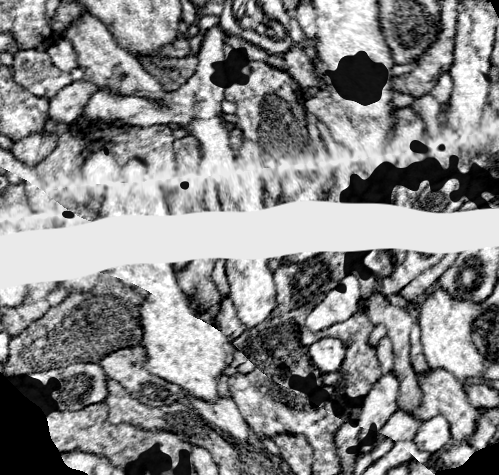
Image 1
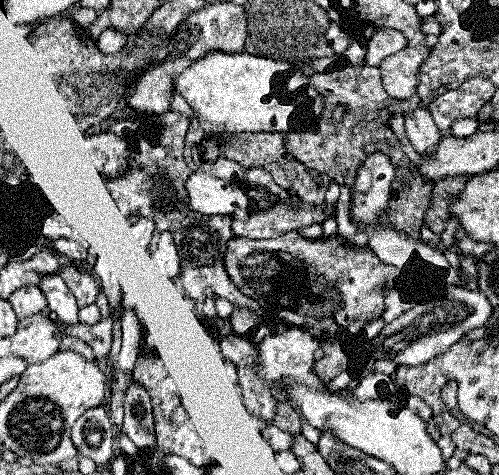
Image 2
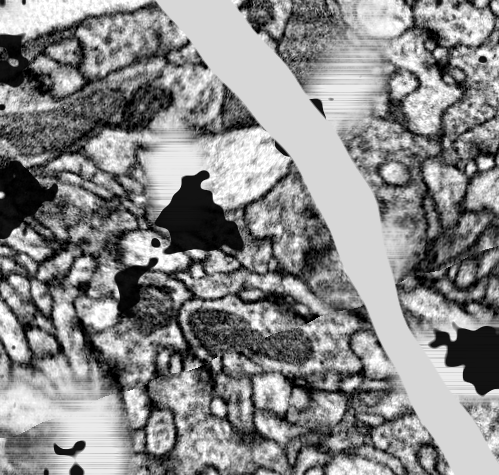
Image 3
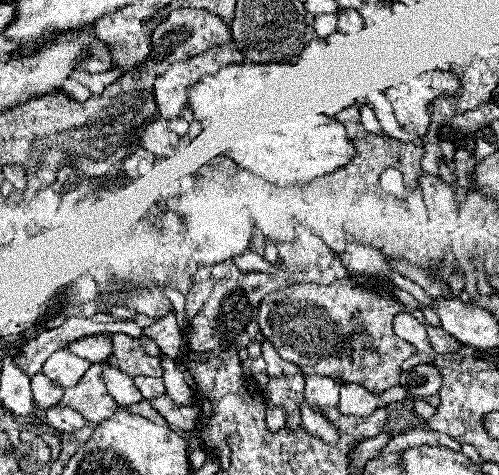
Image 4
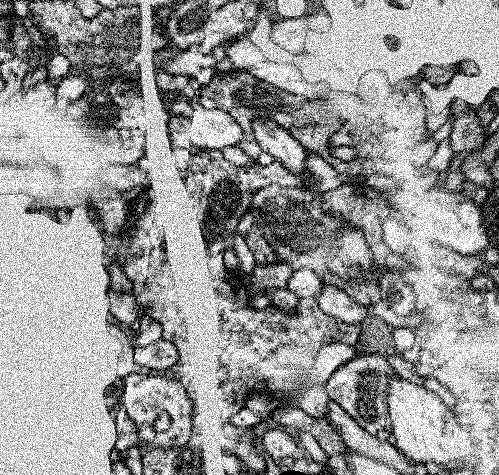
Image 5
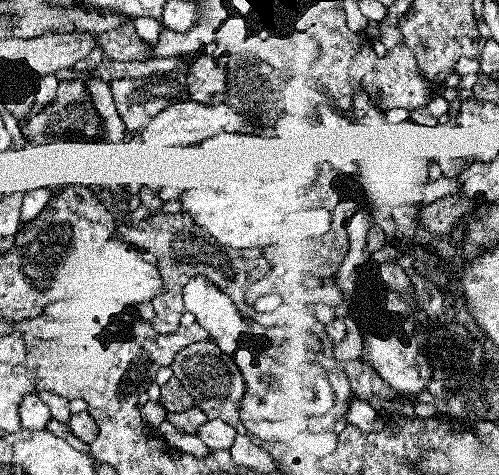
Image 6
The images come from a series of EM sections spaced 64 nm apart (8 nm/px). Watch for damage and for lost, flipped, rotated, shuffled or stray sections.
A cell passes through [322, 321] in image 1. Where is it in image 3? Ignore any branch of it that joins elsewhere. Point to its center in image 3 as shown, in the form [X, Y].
[97, 314]

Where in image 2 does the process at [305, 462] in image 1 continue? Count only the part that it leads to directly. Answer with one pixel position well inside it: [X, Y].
[105, 154]

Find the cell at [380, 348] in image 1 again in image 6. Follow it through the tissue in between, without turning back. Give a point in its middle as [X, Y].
[60, 407]

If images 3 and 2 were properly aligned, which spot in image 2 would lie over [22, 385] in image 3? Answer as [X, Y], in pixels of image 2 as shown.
[72, 354]

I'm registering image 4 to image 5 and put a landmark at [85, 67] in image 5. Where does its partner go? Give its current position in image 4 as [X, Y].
[86, 157]

